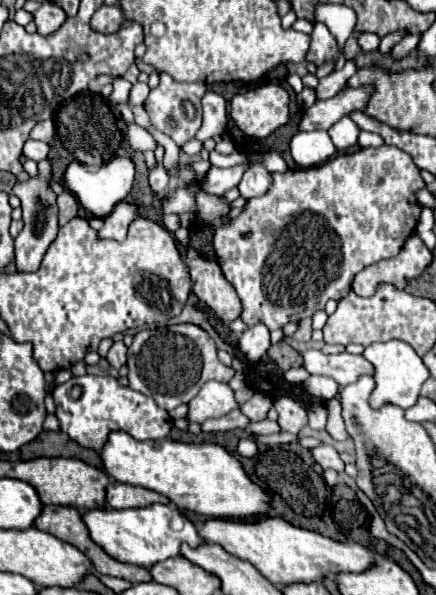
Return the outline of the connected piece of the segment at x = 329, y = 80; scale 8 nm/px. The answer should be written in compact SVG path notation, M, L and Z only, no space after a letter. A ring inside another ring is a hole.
M348 60L342 70L336 70L330 76L326 76L326 78L320 80L320 84L316 88L316 96L320 100L326 100L326 98L336 96L340 90L346 88L346 84L348 84L348 80L352 78L354 72L356 72L356 64L354 64L354 60Z

